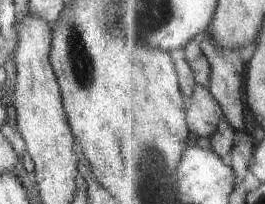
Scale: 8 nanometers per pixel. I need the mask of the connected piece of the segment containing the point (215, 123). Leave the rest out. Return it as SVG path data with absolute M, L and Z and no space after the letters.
M197 83L192 97L192 108L188 110L190 130L199 137L212 137L219 132L220 124L225 118L225 110L211 88Z

